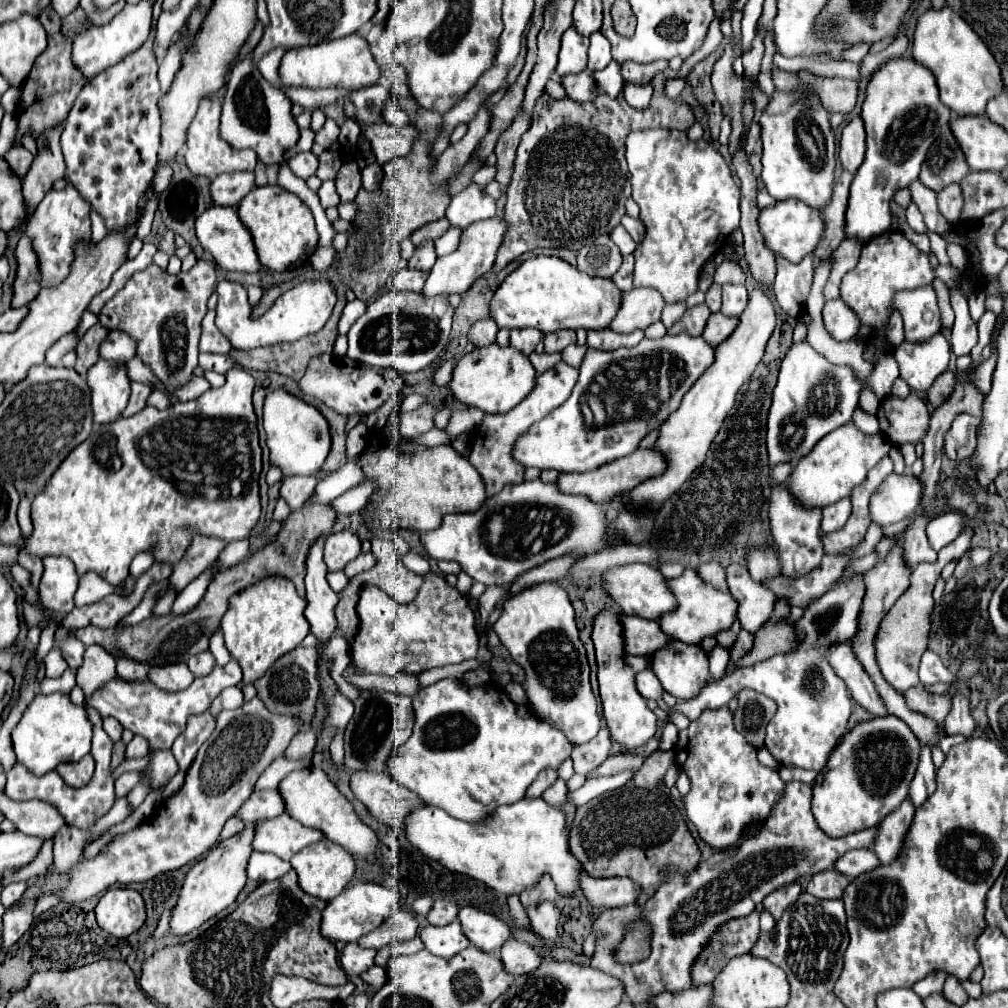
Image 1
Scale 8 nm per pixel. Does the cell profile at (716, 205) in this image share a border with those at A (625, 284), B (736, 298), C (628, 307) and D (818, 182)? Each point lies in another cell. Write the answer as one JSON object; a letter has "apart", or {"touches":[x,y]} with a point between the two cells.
{"A":{"touches":[633,270]},"B":"apart","C":{"touches":[655,289]},"D":"apart"}

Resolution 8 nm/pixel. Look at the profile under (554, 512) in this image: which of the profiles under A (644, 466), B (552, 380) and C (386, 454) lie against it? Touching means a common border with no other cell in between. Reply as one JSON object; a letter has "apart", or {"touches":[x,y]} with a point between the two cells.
{"A":{"touches":[579,494]},"B":{"touches":[504,487]},"C":{"touches":[455,513]}}

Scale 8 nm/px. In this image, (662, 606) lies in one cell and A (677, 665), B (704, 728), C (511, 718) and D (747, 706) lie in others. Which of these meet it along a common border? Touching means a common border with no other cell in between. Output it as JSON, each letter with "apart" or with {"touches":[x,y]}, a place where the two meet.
{"A":"apart","B":"apart","C":"apart","D":"apart"}

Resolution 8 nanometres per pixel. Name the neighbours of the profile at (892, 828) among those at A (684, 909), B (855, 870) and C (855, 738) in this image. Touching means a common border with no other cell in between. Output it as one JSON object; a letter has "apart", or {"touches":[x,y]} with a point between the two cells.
{"A":{"touches":[874,837]},"B":{"touches":[876,855]},"C":{"touches":[891,811]}}

